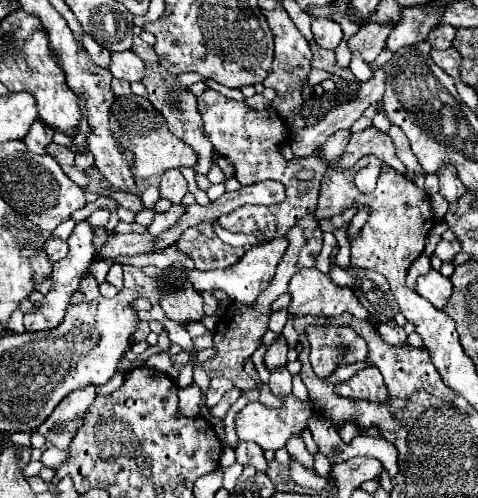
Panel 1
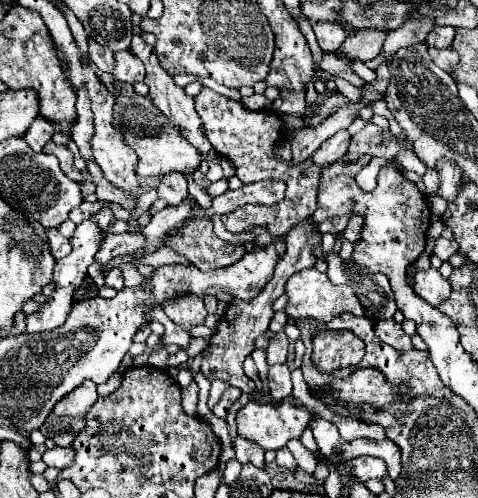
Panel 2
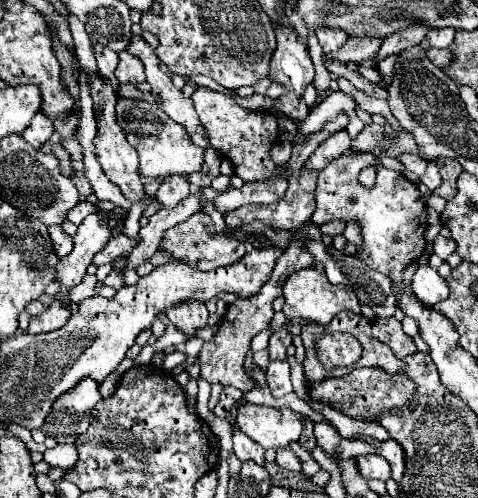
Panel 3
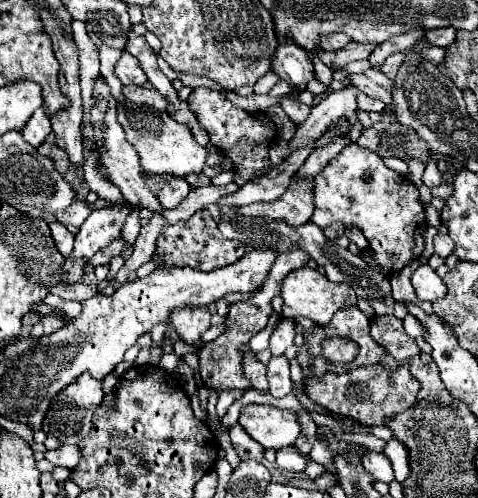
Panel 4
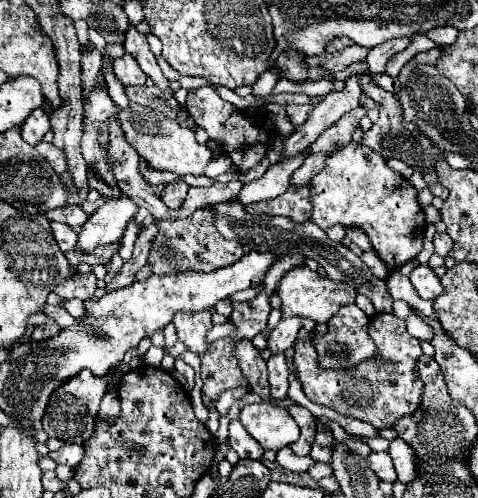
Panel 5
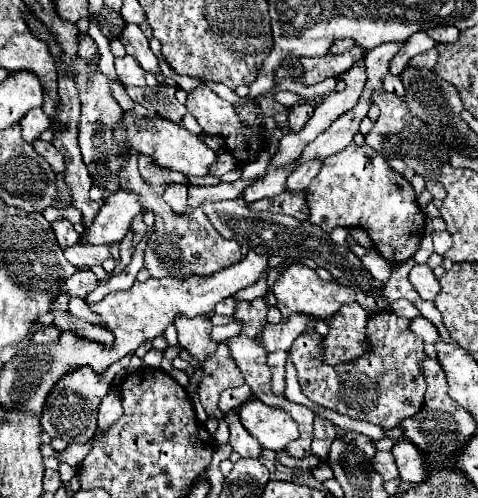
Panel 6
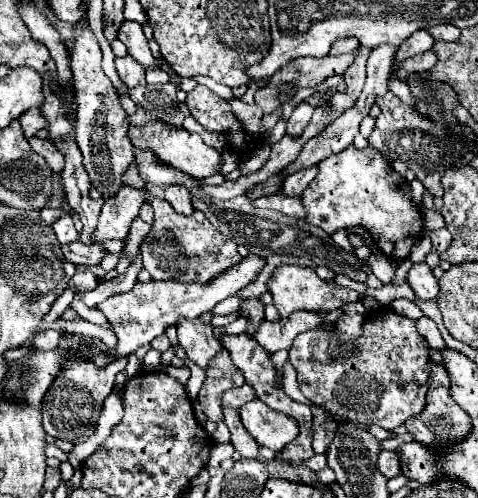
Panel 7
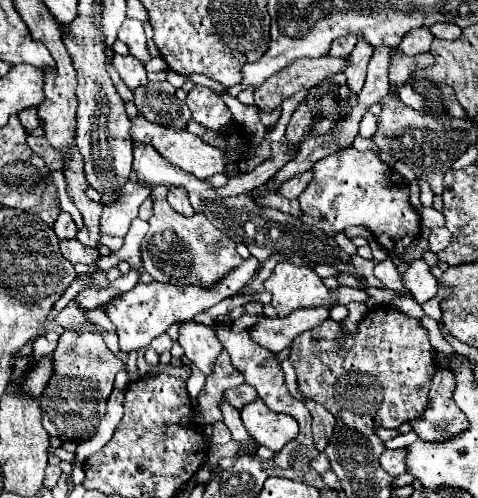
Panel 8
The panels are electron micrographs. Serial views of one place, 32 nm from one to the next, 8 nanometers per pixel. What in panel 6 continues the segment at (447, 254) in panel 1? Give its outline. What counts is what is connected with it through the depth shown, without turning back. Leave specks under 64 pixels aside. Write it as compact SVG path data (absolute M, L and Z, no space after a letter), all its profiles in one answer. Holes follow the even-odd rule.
M448 230L432 232L432 240L434 240L434 252L436 254L444 254L452 246L452 236Z

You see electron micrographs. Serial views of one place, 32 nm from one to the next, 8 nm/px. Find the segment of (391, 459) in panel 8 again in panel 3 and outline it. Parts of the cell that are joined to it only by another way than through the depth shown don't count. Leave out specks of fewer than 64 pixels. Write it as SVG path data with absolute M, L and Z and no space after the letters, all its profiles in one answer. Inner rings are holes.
M378 454L360 456L358 458L358 466L360 466L362 474L368 476L368 478L376 478L376 480L382 480L382 482L388 482L392 478L392 470L390 470L388 460L384 460Z

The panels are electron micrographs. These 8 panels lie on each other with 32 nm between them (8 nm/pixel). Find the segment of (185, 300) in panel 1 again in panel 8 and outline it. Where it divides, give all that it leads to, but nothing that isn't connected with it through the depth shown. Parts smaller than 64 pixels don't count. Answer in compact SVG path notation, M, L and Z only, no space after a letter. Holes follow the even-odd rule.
M194 322L182 324L178 342L184 348L184 356L190 360L190 364L194 364L204 376L210 376L216 356L224 350L220 348L220 342L216 340L212 328Z

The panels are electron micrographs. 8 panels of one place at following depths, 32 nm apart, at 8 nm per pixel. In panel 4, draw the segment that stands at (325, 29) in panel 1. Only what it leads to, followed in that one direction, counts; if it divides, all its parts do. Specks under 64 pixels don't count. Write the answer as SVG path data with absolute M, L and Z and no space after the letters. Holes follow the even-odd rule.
M340 34L340 36L324 36L322 48L328 50L328 52L334 52L334 50L340 50L342 46L346 46L348 42L350 42L350 40L348 40L348 36L344 36L344 34Z

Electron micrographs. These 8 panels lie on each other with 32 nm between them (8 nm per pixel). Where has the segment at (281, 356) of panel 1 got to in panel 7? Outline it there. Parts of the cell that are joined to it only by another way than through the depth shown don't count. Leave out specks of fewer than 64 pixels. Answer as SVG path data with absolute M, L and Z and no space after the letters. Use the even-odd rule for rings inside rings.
M298 310L292 312L292 316L282 318L278 322L262 320L258 330L254 332L254 340L266 348L268 352L278 352L278 350L288 350L292 346L292 340L306 330L318 328L324 322L326 314L324 312L310 312L310 310Z

